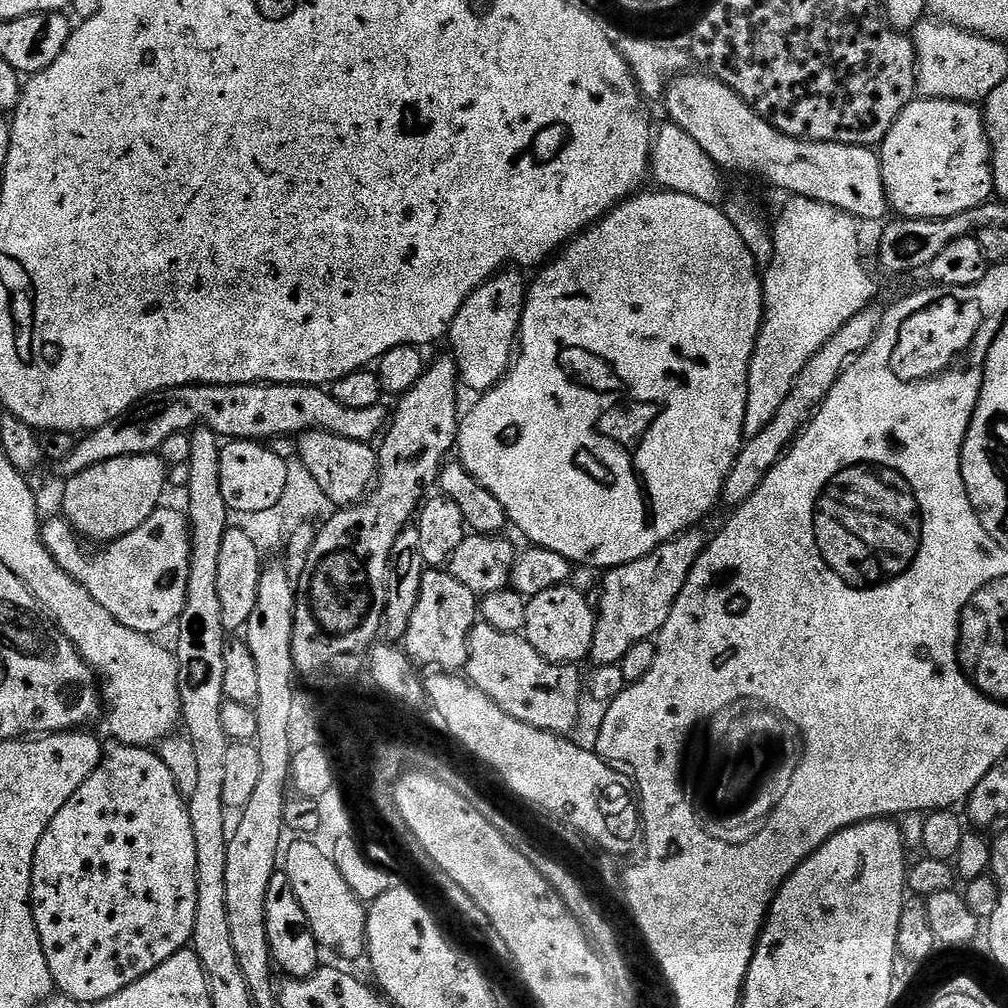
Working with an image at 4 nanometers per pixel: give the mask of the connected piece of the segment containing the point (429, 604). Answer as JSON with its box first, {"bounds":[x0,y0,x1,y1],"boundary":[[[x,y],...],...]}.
{"bounds":[402,570,478,674],"boundary":[[[428,570],[422,578],[418,606],[402,639],[402,647],[421,669],[432,668],[436,674],[456,674],[468,662],[468,635],[478,623],[478,597],[466,590],[447,570]]]}

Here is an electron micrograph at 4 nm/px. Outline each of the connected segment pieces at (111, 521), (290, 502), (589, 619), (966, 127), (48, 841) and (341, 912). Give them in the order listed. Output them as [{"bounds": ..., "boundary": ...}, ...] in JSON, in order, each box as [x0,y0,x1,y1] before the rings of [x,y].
[{"bounds":[63,454,166,542],"boundary":[[[156,454],[114,458],[110,462],[90,466],[90,470],[82,470],[82,474],[67,477],[63,484],[63,519],[67,520],[72,525],[73,532],[81,537],[89,541],[107,542],[130,534],[130,530],[138,530],[138,526],[142,526],[142,522],[146,522],[146,518],[150,518],[150,514],[154,514],[156,509],[161,507],[163,500],[160,499],[164,496],[164,488],[166,489],[166,465]]]},{"bounds":[227,460,332,554],"boundary":[[[299,460],[289,463],[286,474],[286,487],[283,492],[284,495],[278,500],[277,505],[268,510],[247,513],[229,509],[227,512],[228,528],[242,530],[244,534],[248,535],[250,542],[253,542],[261,554],[268,554],[268,551],[279,545],[281,547],[289,533],[296,530],[298,526],[306,522],[319,521],[331,511],[332,505],[329,499],[326,498],[326,494],[322,493],[322,488],[318,485],[318,482],[314,481],[314,476],[306,470],[304,464]]]},{"bounds":[523,584,596,666],"boundary":[[[568,584],[554,590],[542,590],[542,594],[528,600],[523,635],[528,644],[554,665],[567,666],[579,660],[587,661],[592,654],[596,613],[594,604],[585,593],[574,590]]]},{"bounds":[878,98,994,220],"boundary":[[[914,98],[898,114],[894,126],[886,134],[886,138],[878,145],[878,155],[880,158],[880,169],[882,170],[882,182],[888,195],[889,209],[897,217],[905,220],[937,220],[938,218],[950,218],[954,214],[969,212],[972,208],[977,208],[989,203],[993,199],[994,189],[992,186],[992,145],[988,142],[988,132],[984,128],[983,111],[975,103],[958,100],[931,100]]]},{"bounds":[32,742,198,1006],"boundary":[[[115,742],[109,745],[90,778],[86,778],[86,782],[74,790],[70,802],[66,802],[66,806],[62,806],[62,810],[58,810],[58,814],[54,814],[46,826],[32,863],[32,913],[38,938],[42,942],[42,954],[46,954],[55,991],[61,996],[74,998],[81,1006],[100,1005],[106,998],[126,990],[126,986],[138,982],[162,966],[162,962],[166,962],[175,952],[189,947],[194,934],[194,910],[198,910],[198,849],[194,847],[194,829],[190,827],[185,797],[181,796],[170,770],[166,770],[159,755],[151,747],[135,748]]]},{"bounds":[282,838,368,960],"boundary":[[[296,838],[292,845],[287,845],[282,856],[282,871],[290,878],[290,886],[294,886],[294,894],[298,894],[298,902],[302,902],[302,910],[306,910],[308,927],[311,928],[316,943],[321,949],[337,952],[340,956],[352,960],[355,956],[363,957],[366,952],[368,935],[368,913],[365,901],[352,893],[346,886],[346,878],[338,874],[338,866],[334,866],[331,855],[324,852],[308,838]]]}]

